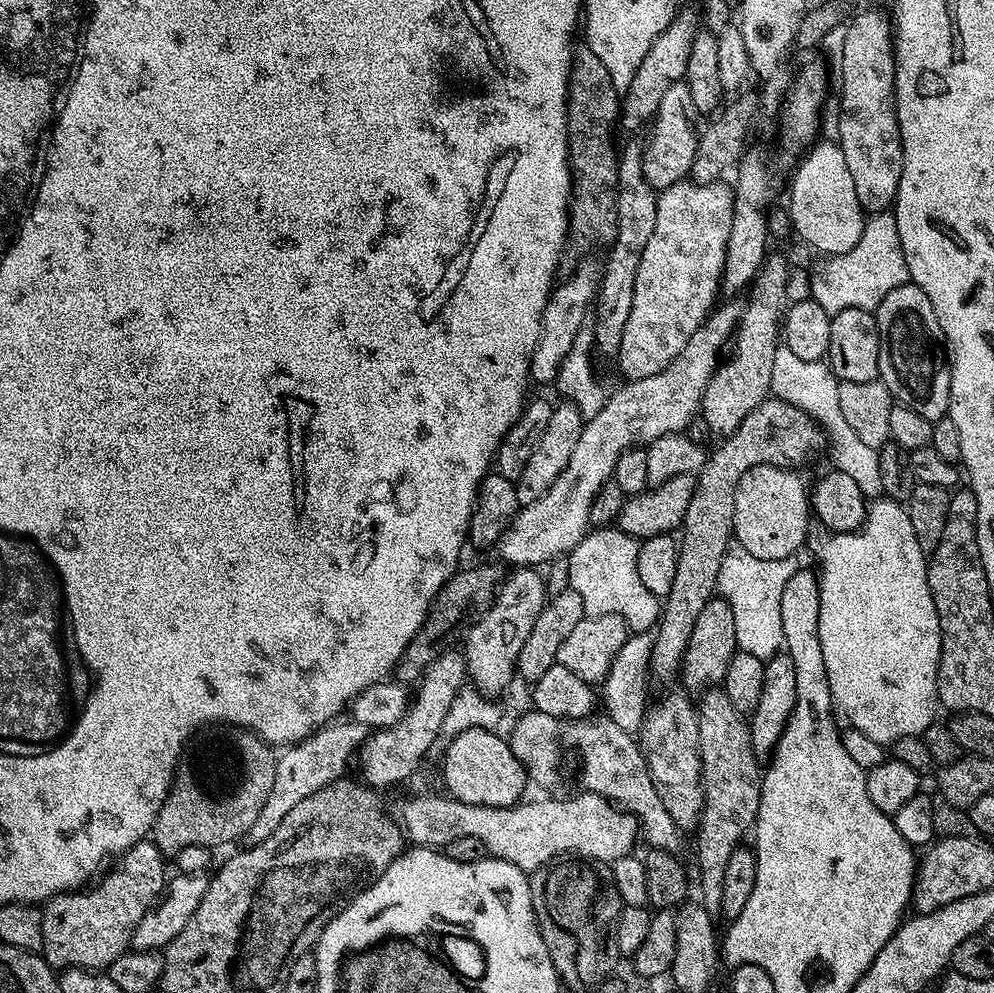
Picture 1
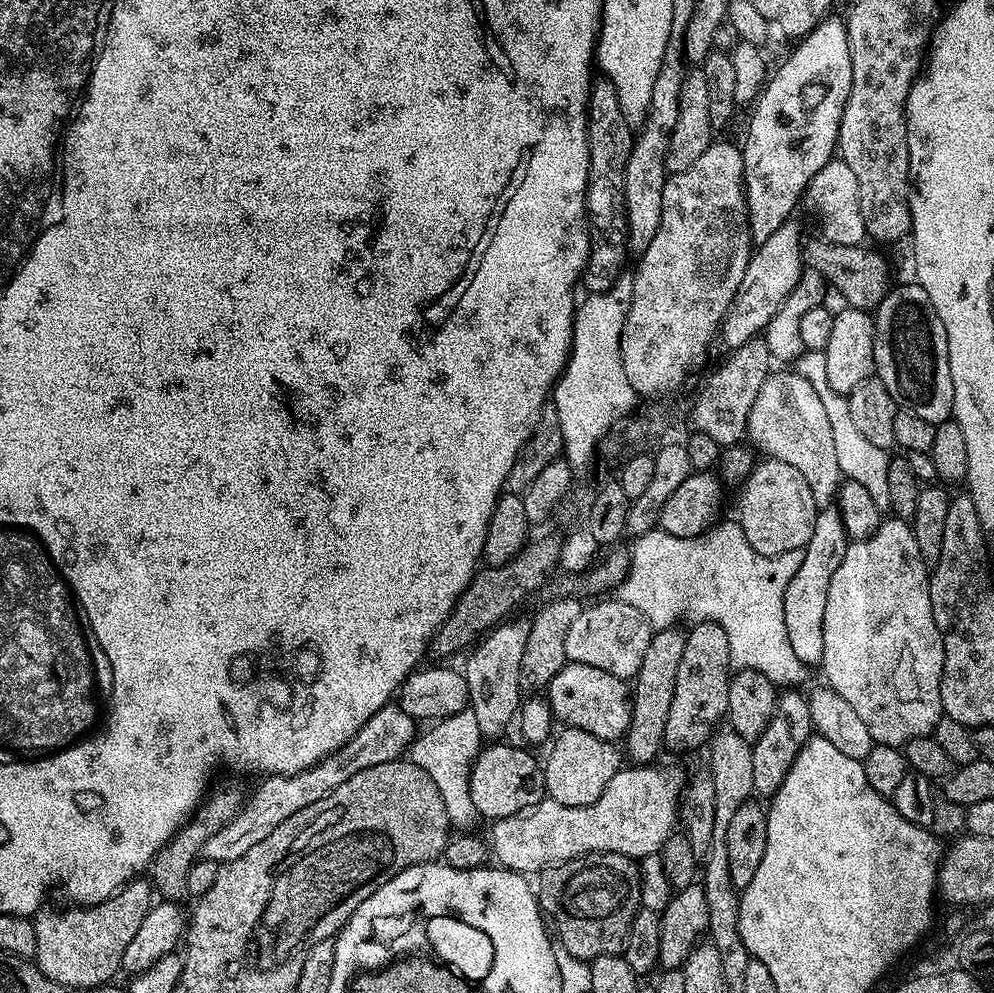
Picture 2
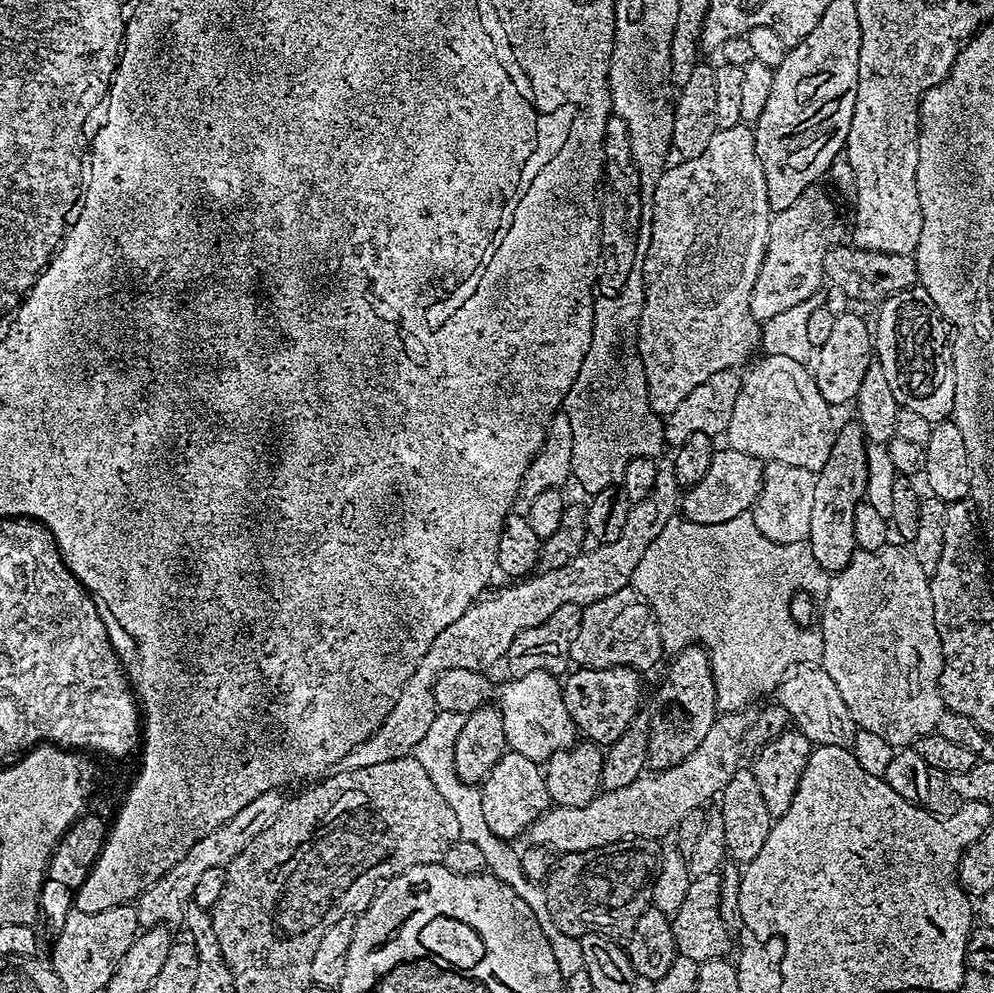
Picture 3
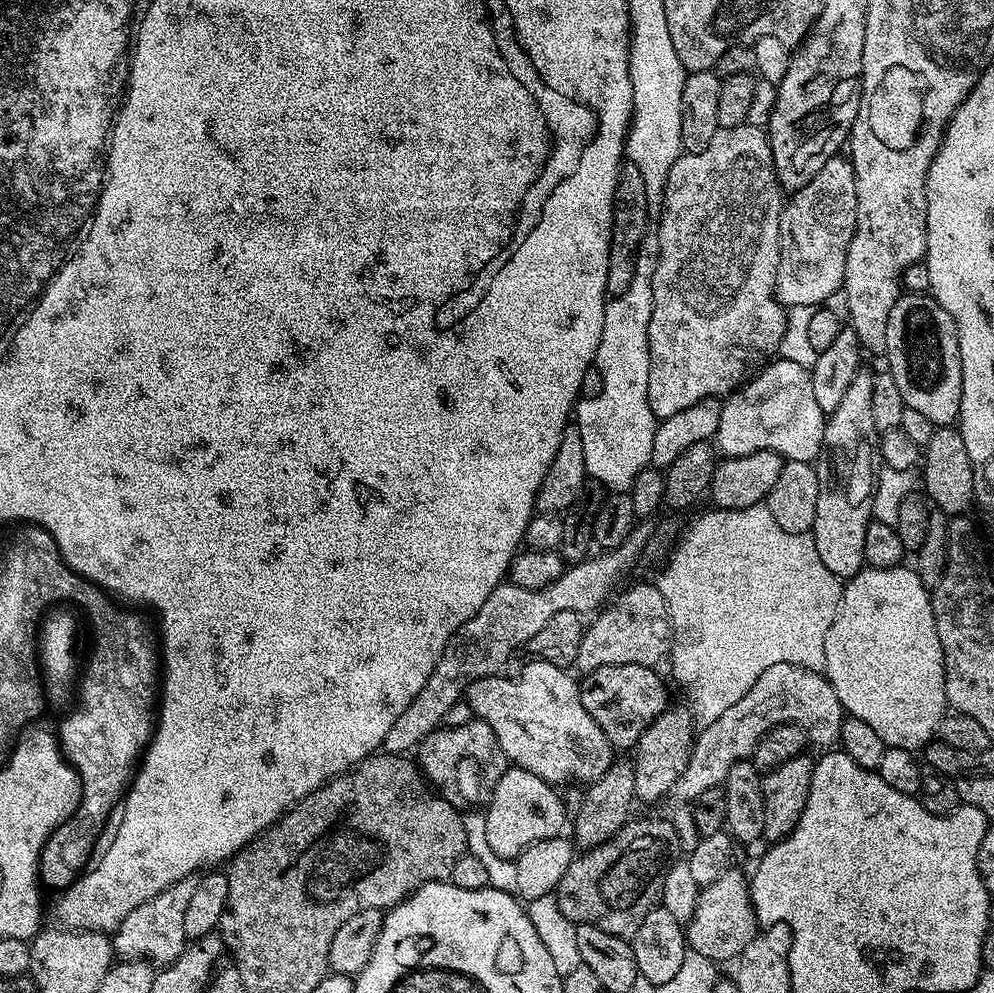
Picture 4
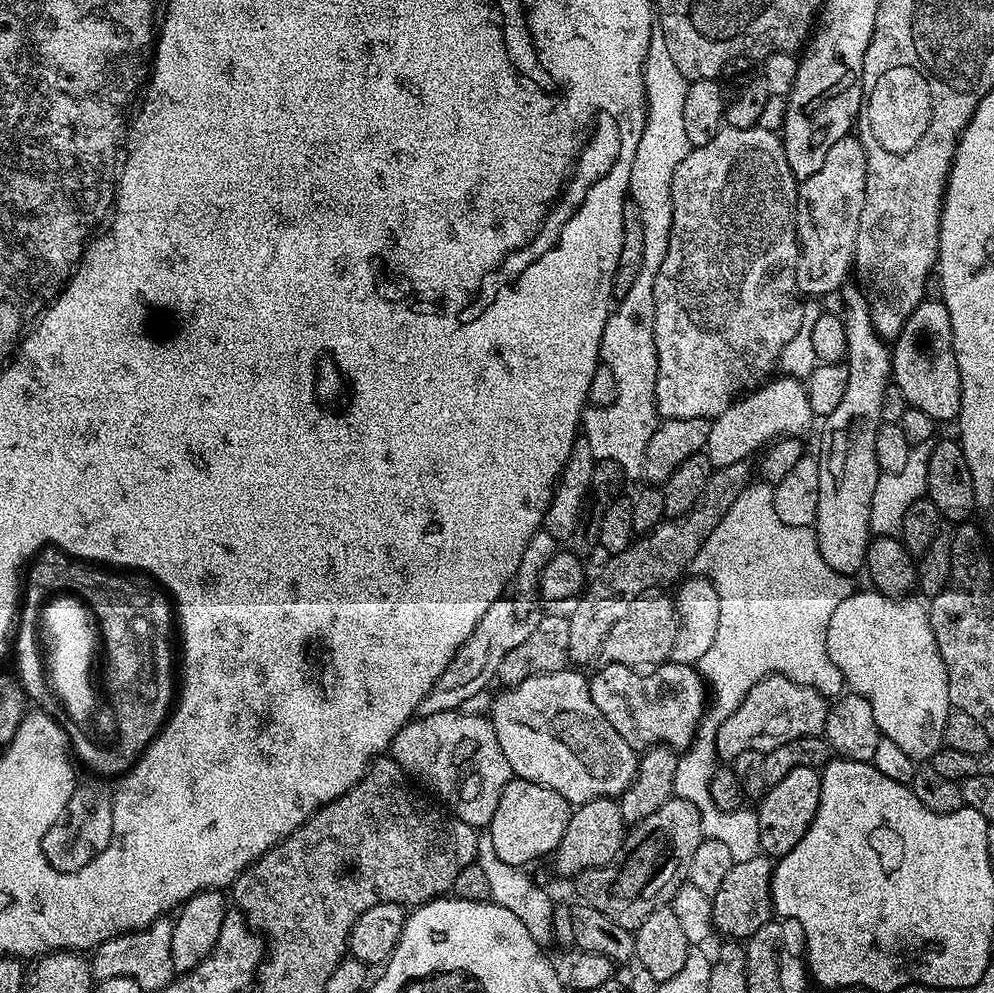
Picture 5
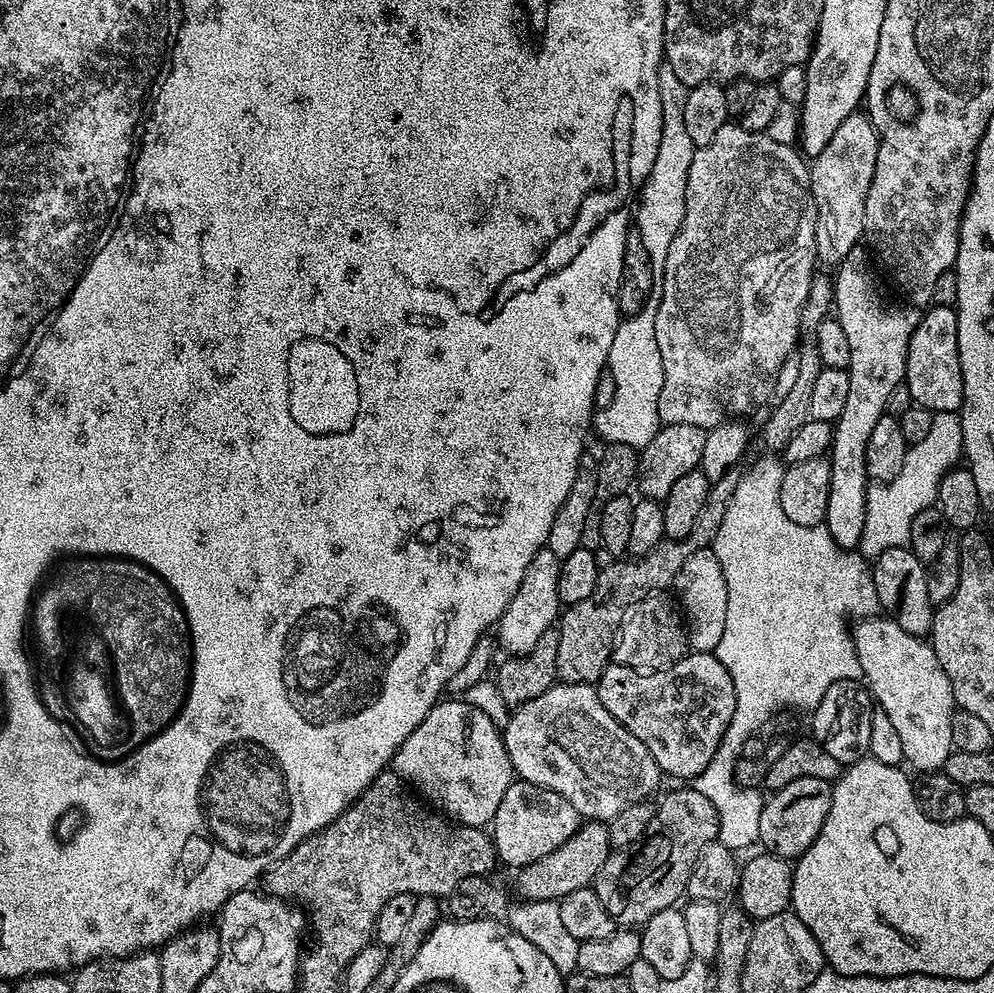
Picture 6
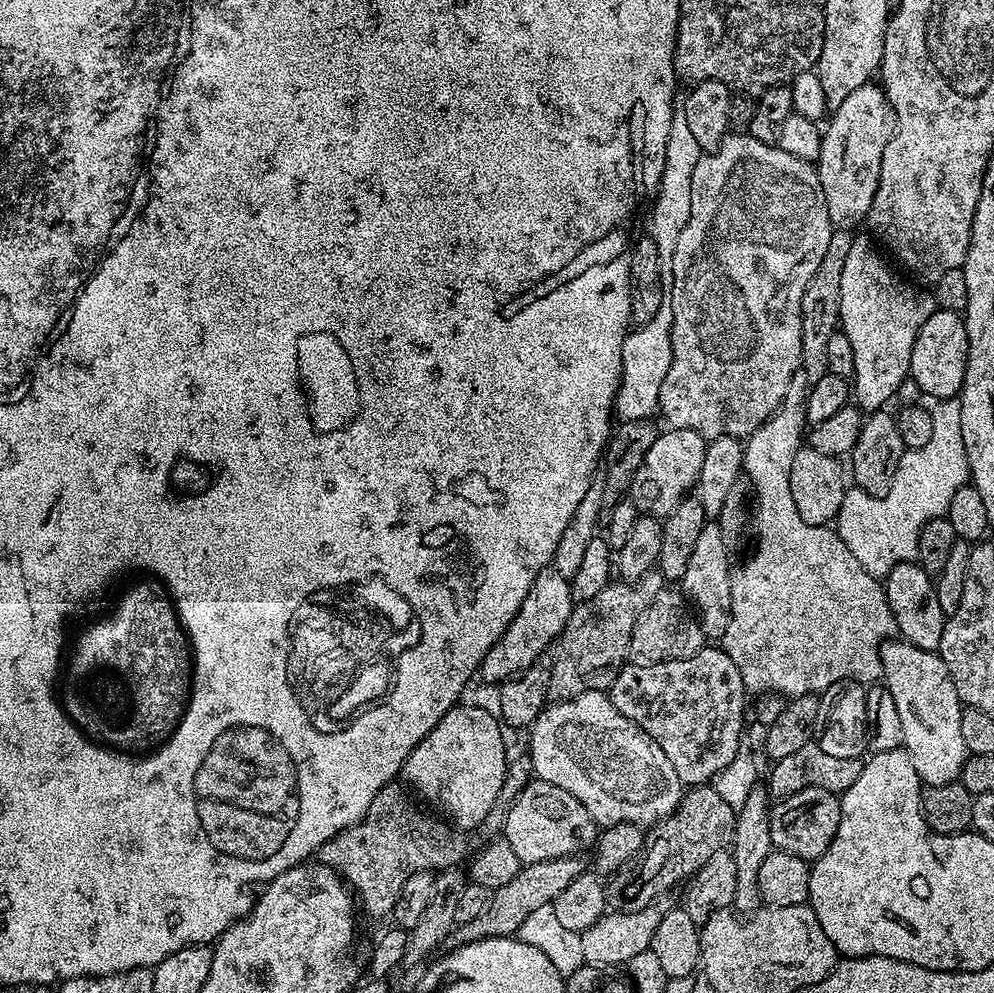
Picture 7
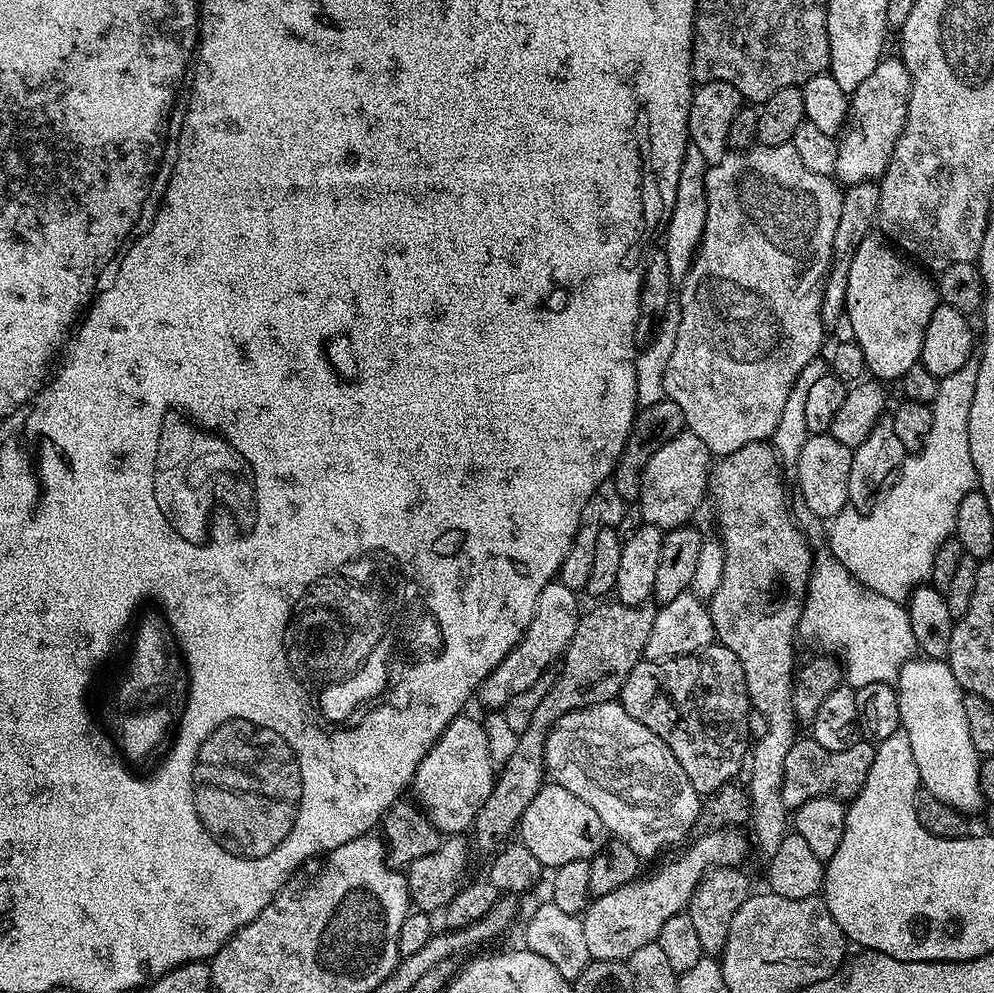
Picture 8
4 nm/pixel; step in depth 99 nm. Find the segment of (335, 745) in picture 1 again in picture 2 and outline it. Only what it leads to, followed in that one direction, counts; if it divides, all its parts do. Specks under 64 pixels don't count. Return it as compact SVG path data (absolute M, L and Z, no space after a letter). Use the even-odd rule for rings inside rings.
M389 706L378 710L360 727L348 742L339 750L322 758L314 766L289 776L264 776L257 786L256 793L245 799L240 813L218 830L218 834L210 834L202 851L203 859L215 860L217 864L229 864L234 858L242 858L246 850L258 846L262 838L274 834L290 814L298 814L306 806L314 806L326 794L338 790L346 778L354 778L358 770L366 770L370 766L382 766L382 762L399 760L409 751L410 745L418 735L417 721L405 714L398 706Z

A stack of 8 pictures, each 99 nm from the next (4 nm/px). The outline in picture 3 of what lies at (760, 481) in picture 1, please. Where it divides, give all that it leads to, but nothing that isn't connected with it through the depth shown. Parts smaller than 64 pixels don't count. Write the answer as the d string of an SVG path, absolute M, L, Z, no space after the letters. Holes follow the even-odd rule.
M778 461L765 463L762 490L750 513L754 526L758 526L762 535L775 544L807 541L814 507L815 481L816 473L802 466L790 466Z

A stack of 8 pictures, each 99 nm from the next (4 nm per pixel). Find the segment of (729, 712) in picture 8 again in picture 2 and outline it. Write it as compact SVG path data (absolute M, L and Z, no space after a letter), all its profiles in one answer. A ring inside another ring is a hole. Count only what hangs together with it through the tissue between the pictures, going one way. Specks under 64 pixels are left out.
M565 663L554 678L550 678L546 685L546 699L548 706L552 710L553 717L561 725L578 730L586 730L587 733L596 735L598 739L604 741L619 741L627 732L632 717L632 693L627 680L619 680L614 674L606 674L602 670L594 670L594 666L585 664Z

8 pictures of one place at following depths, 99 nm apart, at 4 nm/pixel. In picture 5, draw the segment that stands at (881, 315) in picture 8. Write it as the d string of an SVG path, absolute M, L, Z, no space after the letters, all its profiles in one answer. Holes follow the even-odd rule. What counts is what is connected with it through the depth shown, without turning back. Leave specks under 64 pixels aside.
M848 282L843 285L844 304L848 309L842 312L846 326L846 342L848 343L848 377L846 378L846 391L842 403L835 408L834 414L823 417L824 433L820 436L820 452L818 459L818 514L816 515L815 529L818 550L822 558L826 558L828 565L841 572L842 575L852 578L856 571L864 568L864 559L868 542L873 535L870 526L870 510L874 502L874 486L878 486L881 470L878 458L874 455L874 438L878 438L878 430L882 423L882 402L884 395L892 380L892 353L889 345L878 333L868 309L869 297L855 283Z

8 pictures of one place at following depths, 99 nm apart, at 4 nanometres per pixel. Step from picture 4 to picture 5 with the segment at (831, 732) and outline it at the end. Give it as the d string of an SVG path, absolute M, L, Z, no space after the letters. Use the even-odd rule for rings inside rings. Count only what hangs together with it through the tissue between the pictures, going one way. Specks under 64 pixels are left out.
M775 674L751 688L746 698L714 733L714 751L721 761L731 762L744 750L769 752L794 738L823 736L829 701L818 690Z

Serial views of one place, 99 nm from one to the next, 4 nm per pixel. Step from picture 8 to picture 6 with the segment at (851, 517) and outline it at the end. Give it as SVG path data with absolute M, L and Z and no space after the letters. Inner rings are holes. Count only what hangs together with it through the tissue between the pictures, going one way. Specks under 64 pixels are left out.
M934 412L930 431L922 442L911 445L902 462L898 478L888 484L869 483L866 494L866 520L862 526L862 536L858 549L861 556L874 558L882 550L905 547L910 538L910 522L914 514L933 507L937 503L938 486L942 478L952 468L961 463L964 454L962 426L954 412Z

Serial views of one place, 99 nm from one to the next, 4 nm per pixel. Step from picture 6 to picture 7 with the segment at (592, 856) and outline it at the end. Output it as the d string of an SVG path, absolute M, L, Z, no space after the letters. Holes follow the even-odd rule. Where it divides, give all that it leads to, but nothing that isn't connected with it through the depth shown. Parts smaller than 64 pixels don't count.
M579 855L563 856L546 862L534 862L521 866L518 874L514 874L514 878L510 878L510 882L506 882L506 886L495 889L489 895L488 905L486 910L482 910L482 914L477 914L470 922L457 924L453 928L452 933L443 940L443 947L451 950L461 948L463 944L473 944L486 938L515 937L520 931L522 922L526 922L526 918L530 918L530 914L534 914L534 910L552 904L554 898L558 898L558 894L562 890L566 890L566 886L570 886L570 882L574 882L574 878L578 878L578 874L586 871L586 864L580 860L583 859Z

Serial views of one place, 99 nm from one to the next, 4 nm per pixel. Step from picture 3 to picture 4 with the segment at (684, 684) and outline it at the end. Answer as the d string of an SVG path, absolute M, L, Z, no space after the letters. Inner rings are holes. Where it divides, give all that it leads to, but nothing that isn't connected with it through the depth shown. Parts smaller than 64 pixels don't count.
M669 706L654 718L654 722L650 722L650 726L646 726L646 730L638 738L632 760L634 794L639 803L652 804L675 789L682 770L686 770L688 765L693 743L692 711L687 706Z

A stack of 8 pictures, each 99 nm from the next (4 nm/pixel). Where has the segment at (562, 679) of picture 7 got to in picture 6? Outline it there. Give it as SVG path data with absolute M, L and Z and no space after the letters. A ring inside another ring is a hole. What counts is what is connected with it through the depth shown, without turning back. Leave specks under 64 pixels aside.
M733 467L714 481L706 494L706 506L702 506L702 514L698 514L698 522L694 522L694 530L686 539L665 538L644 556L616 558L608 562L612 564L605 563L598 574L594 594L563 609L558 620L560 637L556 678L559 683L595 685L611 661L612 646L616 643L616 633L620 631L626 609L642 598L671 589L676 583L678 570L682 570L682 562L686 562L692 552L711 545L712 539L718 534L718 526L722 526L722 518L726 518L726 506L730 506L730 498L738 486L740 473L739 467Z

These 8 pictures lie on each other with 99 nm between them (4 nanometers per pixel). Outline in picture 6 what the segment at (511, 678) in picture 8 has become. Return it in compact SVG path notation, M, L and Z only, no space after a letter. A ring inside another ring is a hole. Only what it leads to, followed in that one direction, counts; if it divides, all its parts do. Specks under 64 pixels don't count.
M545 546L538 550L538 554L534 554L530 566L526 566L526 574L522 574L522 586L518 586L518 594L510 598L510 606L506 606L500 623L494 628L499 647L503 651L505 648L508 656L524 656L534 650L538 638L542 638L542 634L546 634L546 630L550 630L557 623L562 612L558 596L560 561L558 554L554 554L554 550Z

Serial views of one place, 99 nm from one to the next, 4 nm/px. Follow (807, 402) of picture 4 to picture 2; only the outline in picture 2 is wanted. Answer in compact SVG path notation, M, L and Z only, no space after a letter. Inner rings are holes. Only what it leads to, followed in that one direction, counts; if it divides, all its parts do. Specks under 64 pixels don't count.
M780 368L780 371L771 371L765 377L747 416L745 435L751 447L758 452L760 450L761 455L773 460L788 462L790 466L797 467L806 482L809 483L812 494L815 492L836 492L839 488L842 477L838 458L835 457L834 438L831 437L830 422L827 421L826 410L823 409L821 400L810 382L807 382L795 370Z

